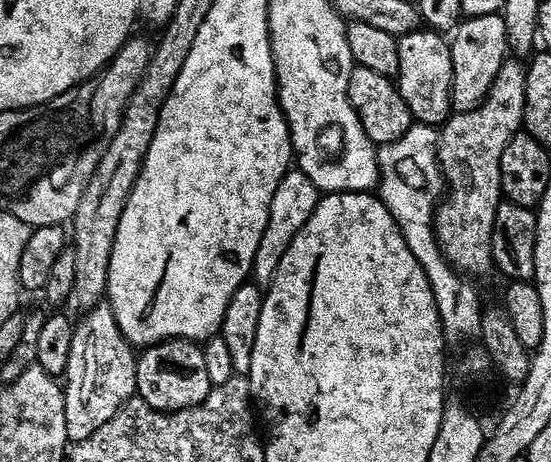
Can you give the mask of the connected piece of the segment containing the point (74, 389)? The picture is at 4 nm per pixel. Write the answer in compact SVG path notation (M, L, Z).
M107 302L95 304L79 318L81 320L75 321L74 342L70 342L70 359L63 385L66 432L71 443L98 430L126 401L133 399L136 391L137 355L122 330L118 330L111 306Z

